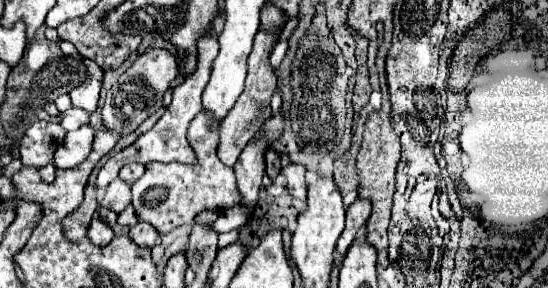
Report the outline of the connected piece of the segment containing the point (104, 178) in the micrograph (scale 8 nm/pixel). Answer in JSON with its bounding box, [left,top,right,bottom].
[97,32,217,188]

